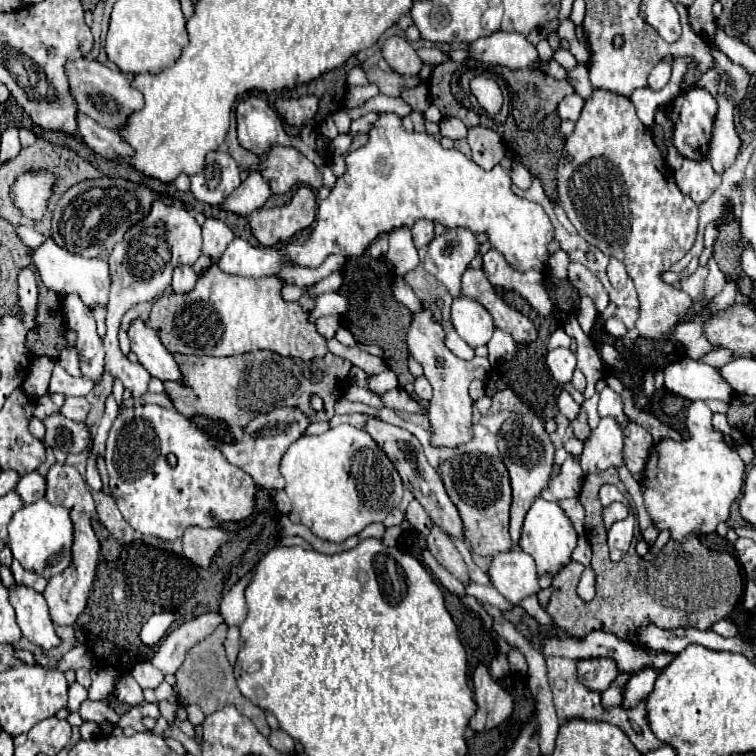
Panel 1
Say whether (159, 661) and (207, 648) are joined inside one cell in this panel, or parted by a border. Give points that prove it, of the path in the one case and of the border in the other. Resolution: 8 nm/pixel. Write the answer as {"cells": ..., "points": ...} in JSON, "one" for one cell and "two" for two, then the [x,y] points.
{"cells":"two","points":[[175,674],[176,671],[180,670],[188,649],[191,649],[202,639],[208,638],[208,635],[211,635],[216,630],[216,627],[223,622]]}

